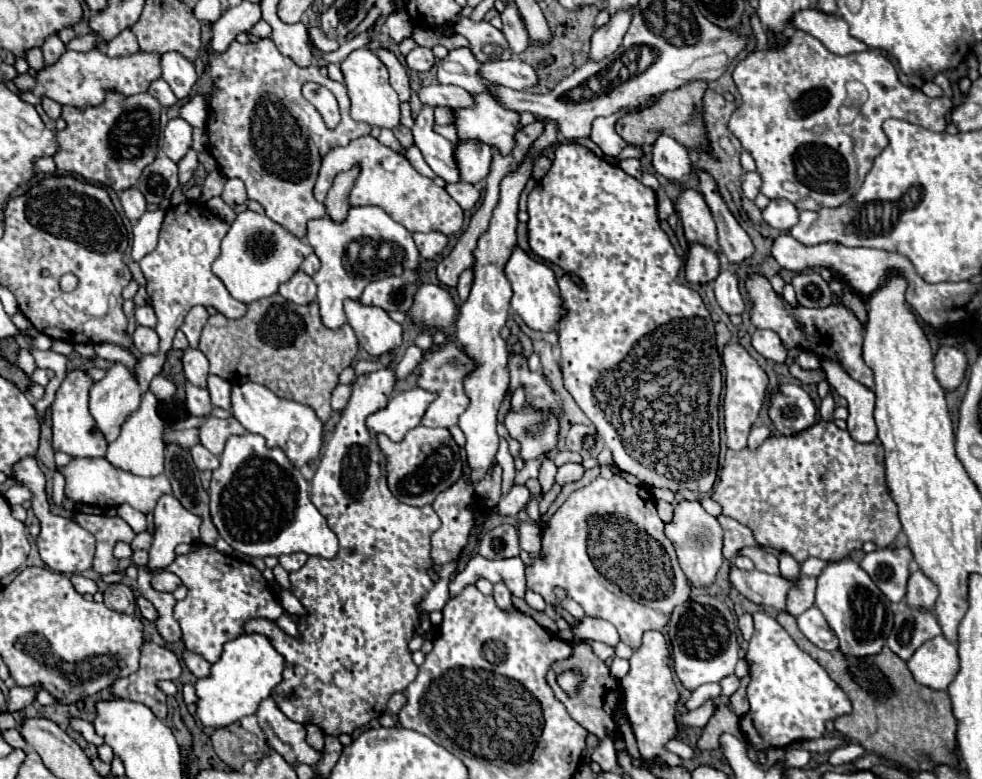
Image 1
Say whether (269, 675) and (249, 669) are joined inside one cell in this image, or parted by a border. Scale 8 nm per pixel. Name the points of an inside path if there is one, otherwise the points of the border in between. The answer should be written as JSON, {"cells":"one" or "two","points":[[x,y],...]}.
{"cells":"one","points":[[265,680]]}

